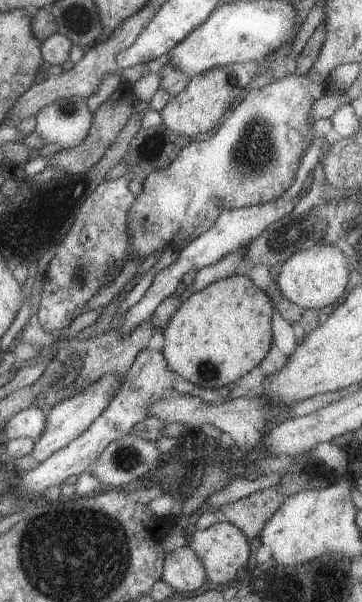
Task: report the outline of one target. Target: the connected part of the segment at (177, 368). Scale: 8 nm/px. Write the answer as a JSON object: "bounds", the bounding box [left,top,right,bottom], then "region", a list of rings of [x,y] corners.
{"bounds":[160,272,273,389],"region":[[[244,272],[217,279],[207,284],[207,287],[186,296],[178,304],[162,330],[164,344],[160,351],[171,371],[179,378],[187,379],[191,385],[207,389],[231,386],[253,367],[258,367],[261,359],[271,349],[271,313],[273,313],[272,299]]]}

